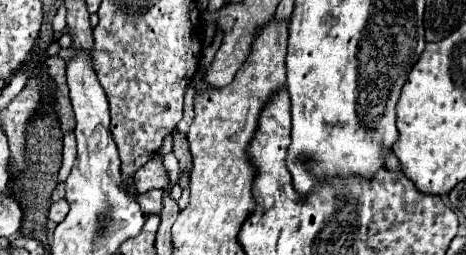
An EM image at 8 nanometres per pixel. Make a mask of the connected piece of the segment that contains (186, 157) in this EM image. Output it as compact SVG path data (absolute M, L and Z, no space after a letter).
M177 132L177 134L173 136L173 154L175 154L177 160L179 160L179 186L181 186L181 188L187 188L187 186L189 186L189 172L191 172L193 160L191 160L187 136L181 134L181 132Z

